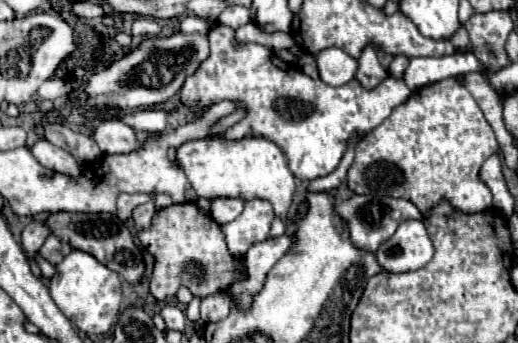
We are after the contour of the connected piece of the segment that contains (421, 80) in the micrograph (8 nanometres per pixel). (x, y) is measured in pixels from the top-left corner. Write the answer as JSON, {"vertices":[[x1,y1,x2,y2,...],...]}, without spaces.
{"vertices":[[453,53,447,57,415,57,413,63,403,73,403,81,411,91,417,91,425,85,437,83,447,77,455,77,459,73,481,71,479,61,473,53]]}

